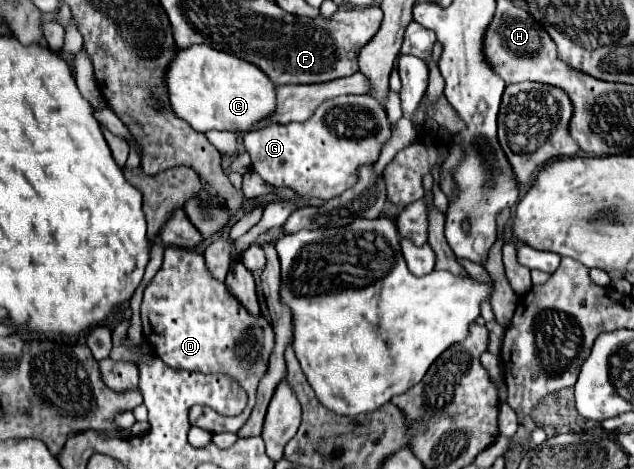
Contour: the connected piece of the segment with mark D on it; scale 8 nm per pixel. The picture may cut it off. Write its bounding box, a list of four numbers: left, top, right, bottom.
[141,246,275,434]

